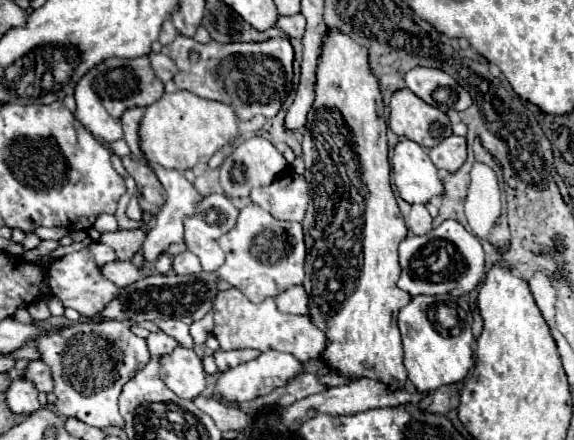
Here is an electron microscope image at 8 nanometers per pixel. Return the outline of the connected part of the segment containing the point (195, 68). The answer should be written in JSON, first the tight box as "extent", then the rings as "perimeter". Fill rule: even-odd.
{"extent":[162,34,294,120],"perimeter":[[[178,34],[172,44],[162,48],[162,54],[176,62],[180,72],[174,76],[174,82],[180,90],[230,104],[236,108],[240,120],[250,120],[258,114],[274,118],[292,90],[294,50],[286,36],[254,44],[220,44],[214,40],[198,44],[194,38]],[[190,52],[198,52],[198,62],[190,60]]]}

